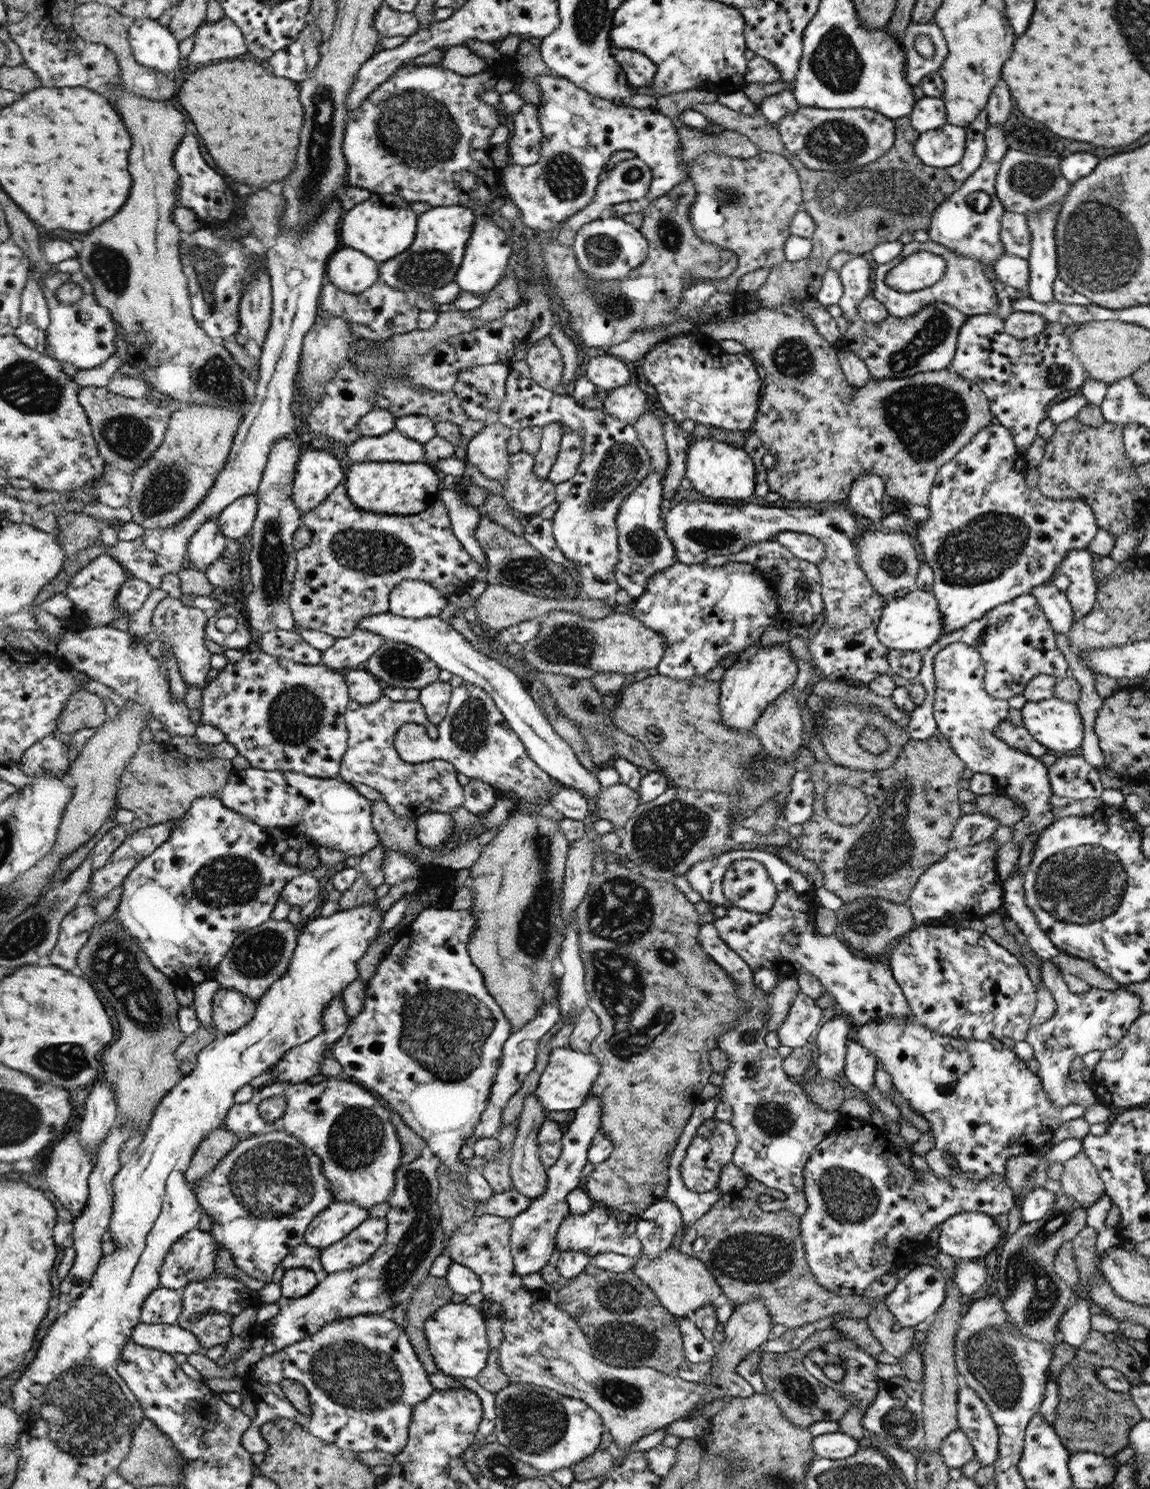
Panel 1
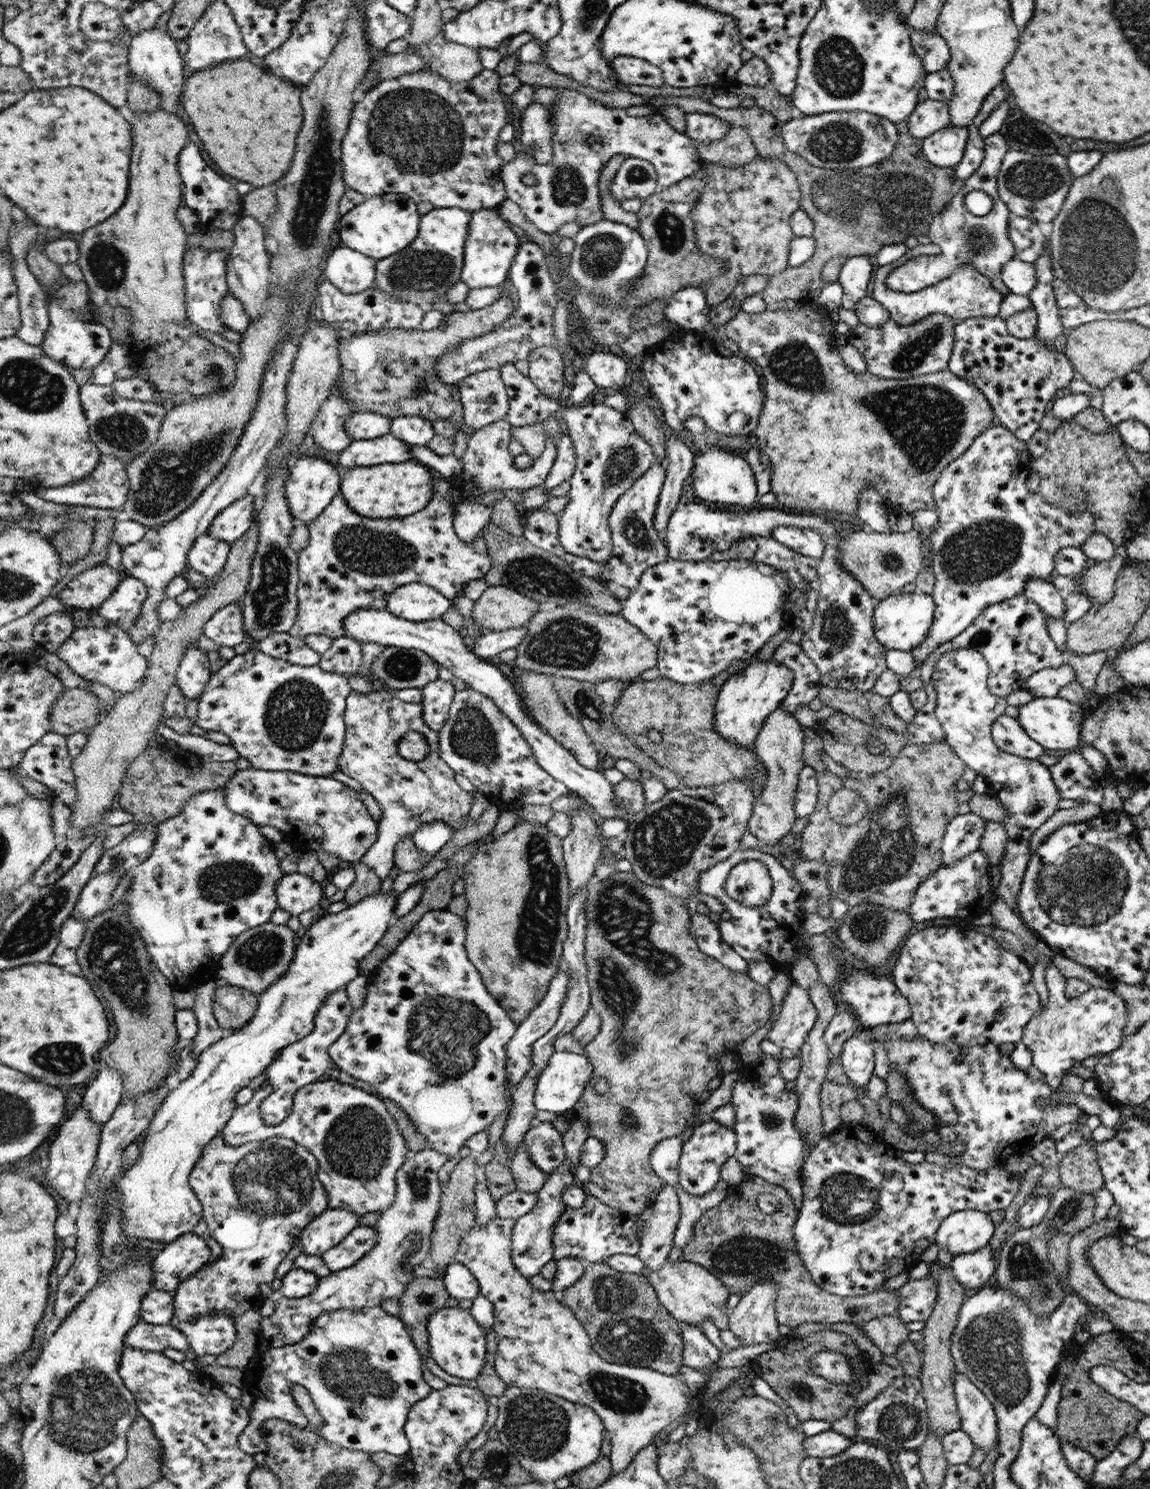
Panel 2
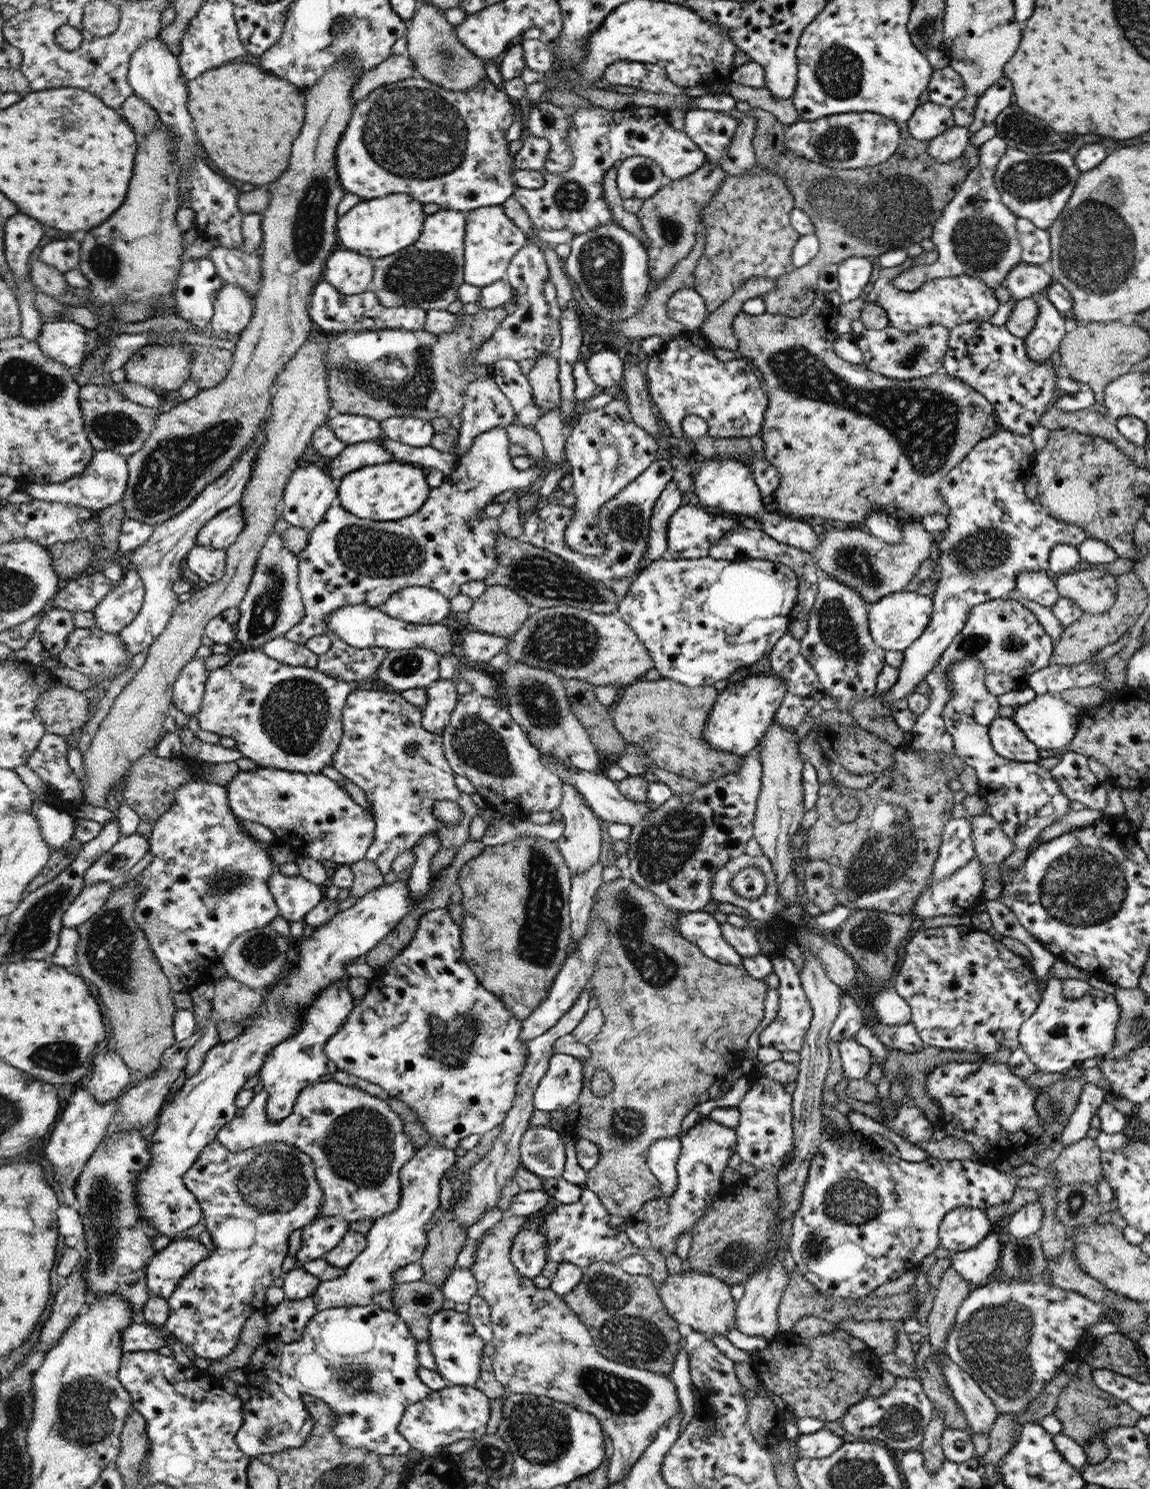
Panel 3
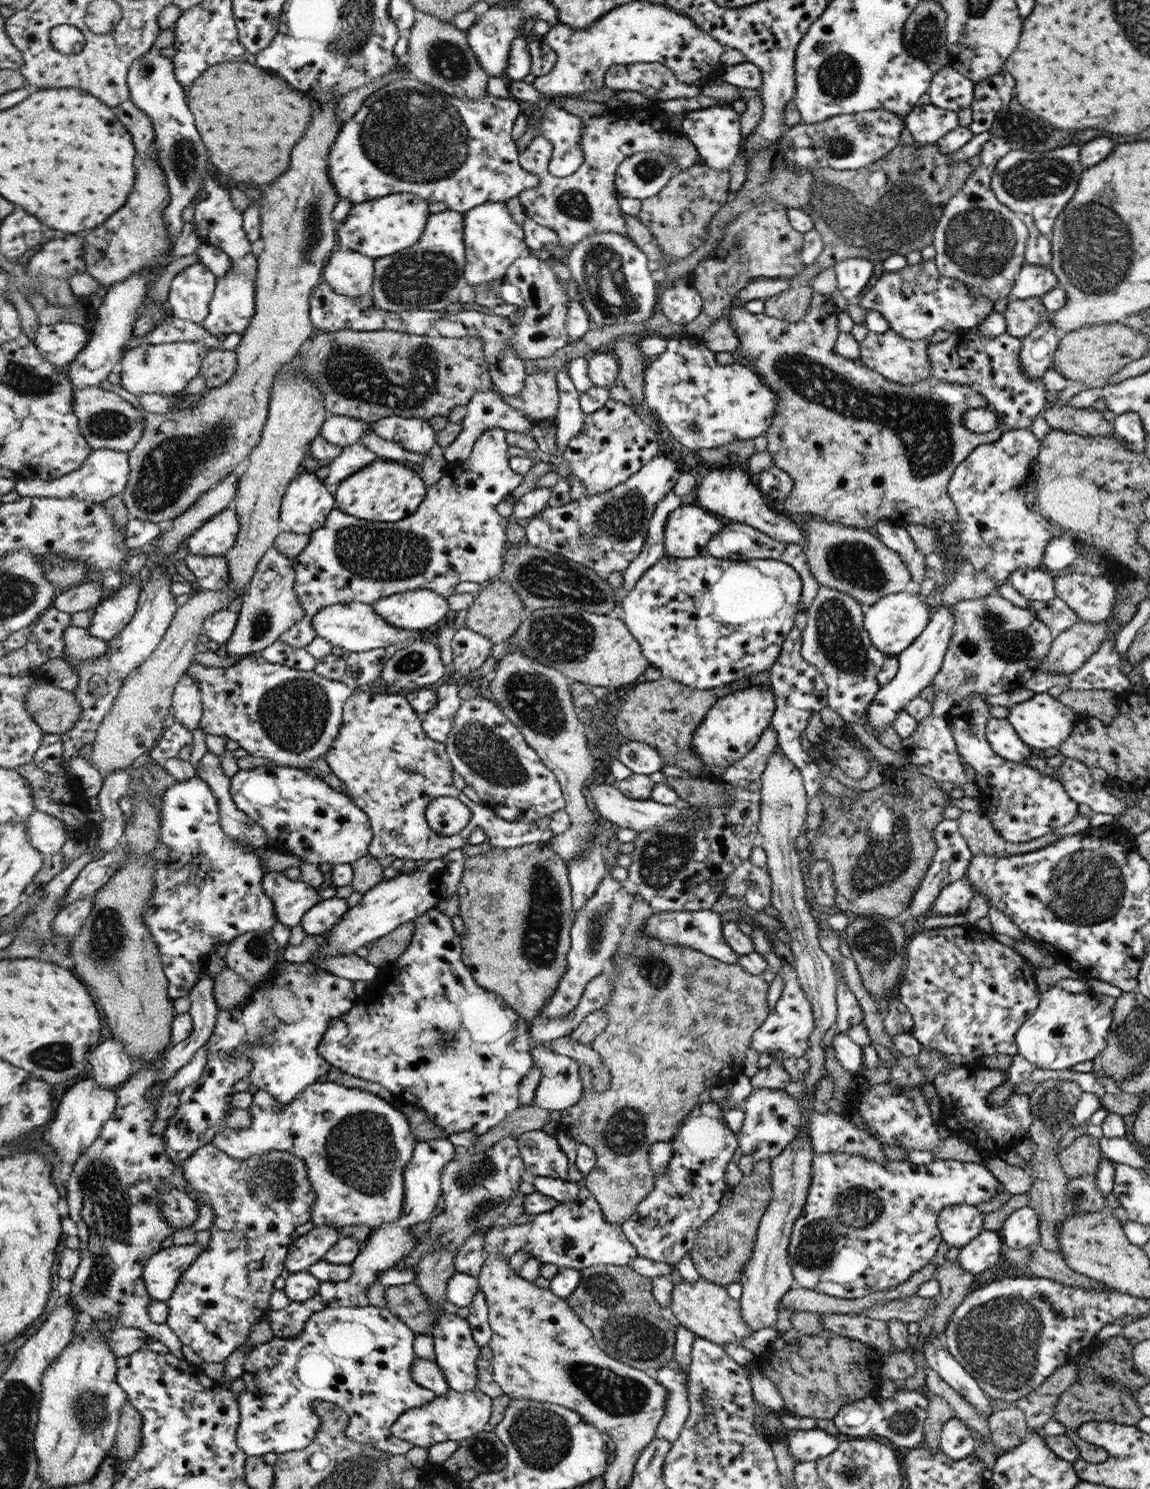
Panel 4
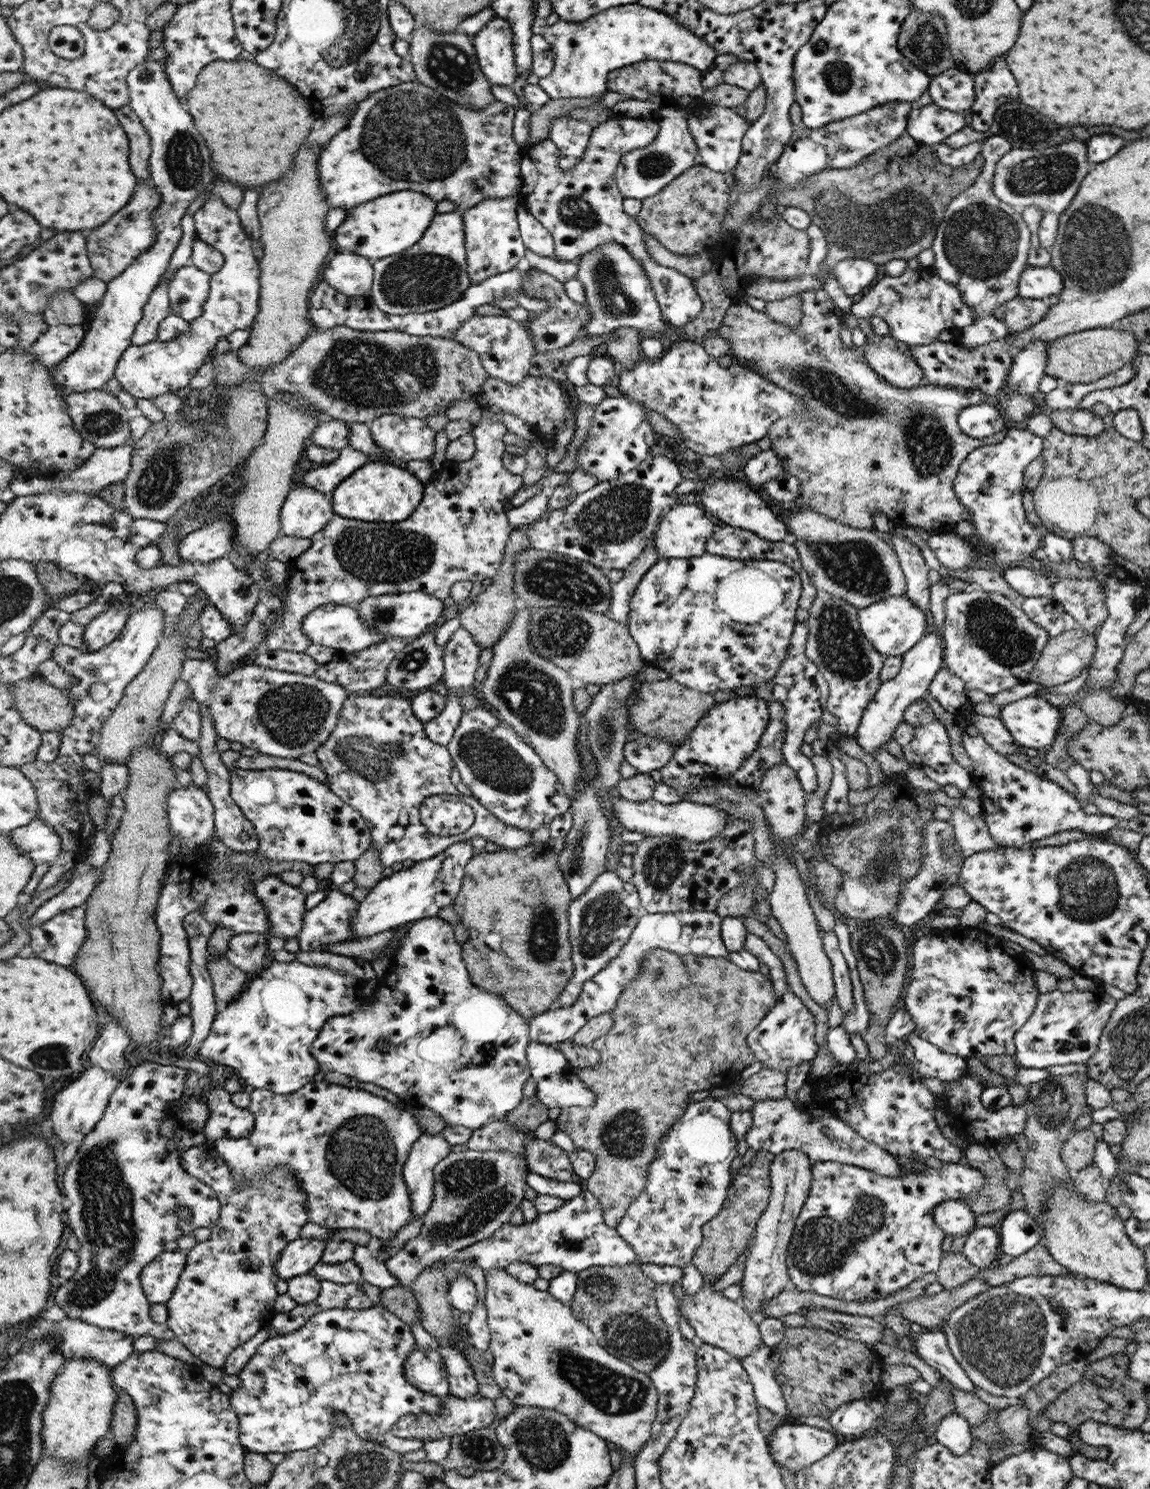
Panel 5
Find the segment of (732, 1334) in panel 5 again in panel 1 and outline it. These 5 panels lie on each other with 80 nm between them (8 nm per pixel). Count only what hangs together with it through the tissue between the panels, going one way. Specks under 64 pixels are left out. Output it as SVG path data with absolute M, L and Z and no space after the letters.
M673 1245L669 1246L658 1258L650 1258L643 1251L636 1256L636 1265L632 1272L642 1279L653 1290L653 1293L661 1299L662 1304L670 1314L687 1318L695 1310L708 1304L714 1305L714 1301L723 1293L722 1286L717 1283L716 1276L709 1271L704 1263L688 1254L682 1254Z

